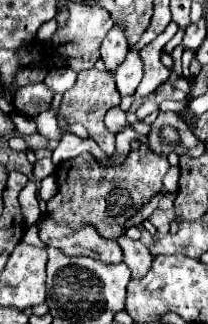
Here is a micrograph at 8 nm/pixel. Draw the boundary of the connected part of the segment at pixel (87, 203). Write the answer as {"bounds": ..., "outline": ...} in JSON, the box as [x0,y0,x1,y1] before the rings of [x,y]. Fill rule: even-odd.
{"bounds":[47,145,169,239],"outline":[[[141,145],[139,149],[129,153],[127,163],[119,169],[103,171],[89,153],[67,159],[57,169],[55,179],[59,185],[59,193],[51,201],[47,201],[49,215],[57,223],[65,223],[71,229],[81,229],[85,223],[93,225],[97,233],[101,233],[101,237],[105,239],[117,239],[125,229],[125,223],[143,207],[143,203],[149,201],[155,193],[163,191],[163,177],[169,169],[169,163],[165,157]],[[121,217],[125,217],[125,221],[121,221]]]}

